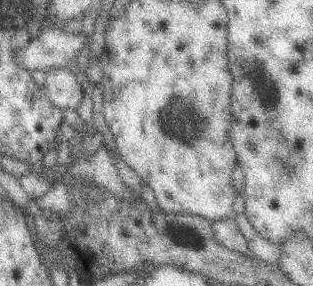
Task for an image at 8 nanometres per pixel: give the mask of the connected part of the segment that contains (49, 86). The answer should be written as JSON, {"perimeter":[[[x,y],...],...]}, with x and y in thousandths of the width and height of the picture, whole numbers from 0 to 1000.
{"perimeter":[[[169,234],[147,259],[134,315],[179,378],[246,381],[262,350],[259,297],[217,234]]]}

